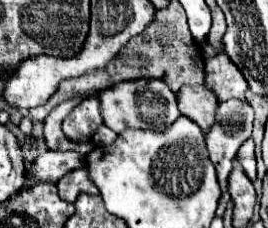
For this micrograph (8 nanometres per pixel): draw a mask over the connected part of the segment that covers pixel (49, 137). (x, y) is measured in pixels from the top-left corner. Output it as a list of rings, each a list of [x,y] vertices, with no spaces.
[[[84,94],[84,96],[78,96],[78,98],[66,100],[66,102],[58,104],[58,106],[50,112],[50,116],[44,118],[44,142],[46,142],[48,150],[76,150],[76,152],[80,152],[82,156],[86,156],[88,152],[92,152],[94,146],[92,146],[90,142],[86,142],[86,144],[72,144],[70,140],[66,140],[66,138],[62,136],[62,130],[60,130],[62,120],[72,112],[72,108],[76,108],[82,100],[86,100],[86,98],[90,98],[90,96],[94,96],[94,94]]]

